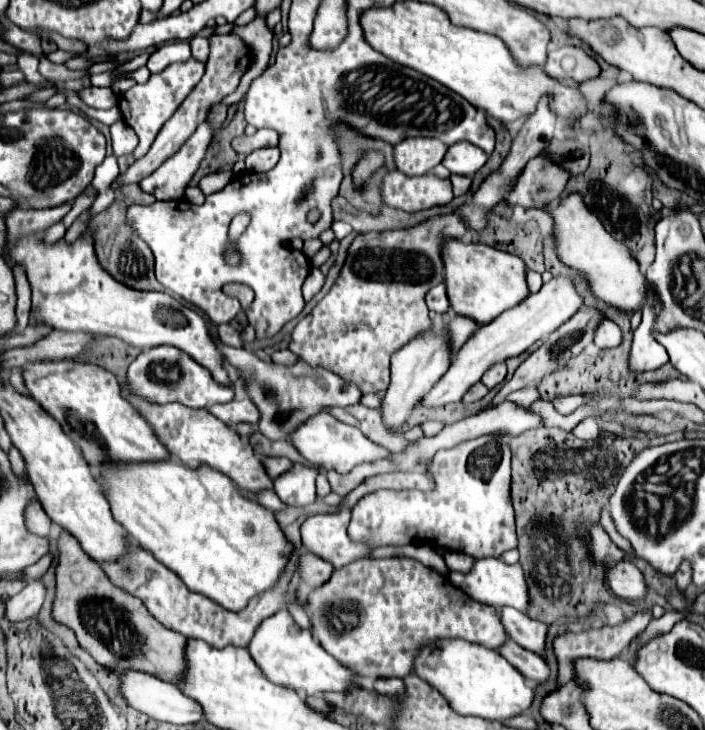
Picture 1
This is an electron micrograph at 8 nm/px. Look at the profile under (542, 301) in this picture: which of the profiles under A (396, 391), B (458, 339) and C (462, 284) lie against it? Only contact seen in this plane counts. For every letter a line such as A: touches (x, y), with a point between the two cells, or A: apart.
A: touches (438, 381)
B: touches (468, 338)
C: touches (506, 310)

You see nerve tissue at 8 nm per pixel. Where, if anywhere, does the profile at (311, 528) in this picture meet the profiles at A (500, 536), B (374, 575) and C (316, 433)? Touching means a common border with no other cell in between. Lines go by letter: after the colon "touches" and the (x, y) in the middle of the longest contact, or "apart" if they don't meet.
A: touches (349, 536)
B: touches (352, 561)
C: apart

